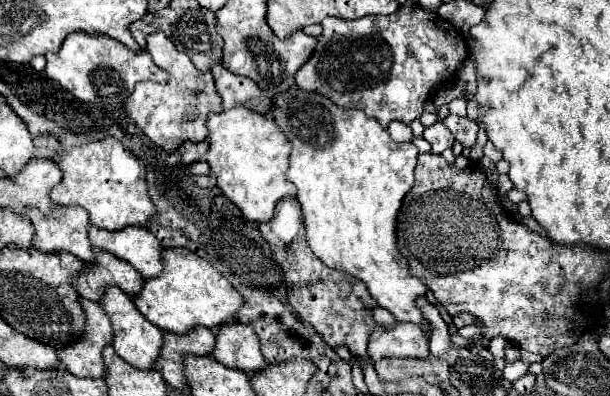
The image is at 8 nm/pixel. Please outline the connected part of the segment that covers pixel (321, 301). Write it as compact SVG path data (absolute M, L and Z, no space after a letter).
M283 198L277 204L275 216L269 222L259 224L259 232L269 242L273 256L283 270L287 300L301 322L313 326L313 330L327 342L327 346L347 346L353 356L369 360L367 340L375 328L373 308L377 302L371 298L363 282L337 270L329 270L317 256L311 254L305 240L305 224L299 202L295 198Z

